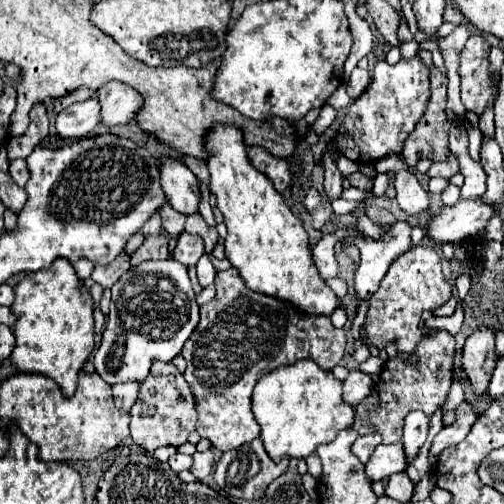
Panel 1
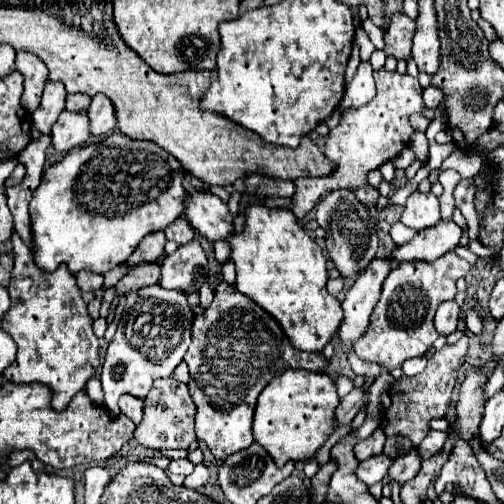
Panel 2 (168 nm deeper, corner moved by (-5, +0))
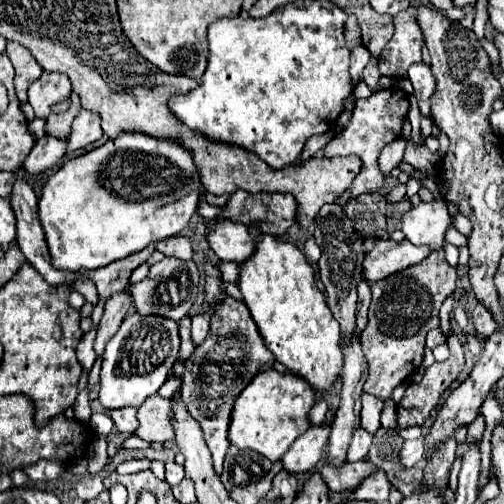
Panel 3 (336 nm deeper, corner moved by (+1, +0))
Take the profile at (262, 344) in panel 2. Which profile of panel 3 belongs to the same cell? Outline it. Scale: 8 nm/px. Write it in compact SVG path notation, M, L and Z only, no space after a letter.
M228 299L218 305L212 313L210 333L202 347L198 347L192 359L186 363L186 371L182 377L182 397L192 413L192 417L200 423L204 431L204 441L212 453L214 471L222 473L224 455L230 447L228 443L228 425L232 403L236 395L250 383L250 379L264 369L270 369L274 363L274 355L264 347L264 341L256 329L256 323L250 317L248 307L242 301Z

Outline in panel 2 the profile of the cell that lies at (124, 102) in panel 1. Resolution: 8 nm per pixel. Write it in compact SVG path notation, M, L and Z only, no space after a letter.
M94 95L92 103L88 107L90 115L90 131L96 137L106 137L114 131L116 127L116 115L114 115L114 105L106 95Z

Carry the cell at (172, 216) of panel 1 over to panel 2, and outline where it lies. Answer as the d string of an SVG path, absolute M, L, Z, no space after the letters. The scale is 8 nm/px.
M176 219L174 223L170 223L170 227L166 227L166 237L176 241L178 245L184 245L184 243L190 243L194 239L194 229L190 227L190 223L186 223L186 219Z

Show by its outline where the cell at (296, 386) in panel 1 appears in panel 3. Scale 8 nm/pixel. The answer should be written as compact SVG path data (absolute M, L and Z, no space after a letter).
M276 369L258 371L258 375L244 387L232 407L232 427L228 427L228 441L240 449L254 449L270 461L282 459L284 451L310 427L308 411L316 401L314 389L294 373L278 373Z

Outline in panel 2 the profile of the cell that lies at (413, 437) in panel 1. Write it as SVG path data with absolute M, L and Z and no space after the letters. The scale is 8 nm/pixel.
M412 447L410 453L406 453L406 455L402 455L402 457L398 457L394 461L394 465L390 467L388 477L384 481L394 479L398 483L404 483L404 481L412 479L414 475L418 475L418 467L420 465L422 465L422 457L418 455L418 447Z

